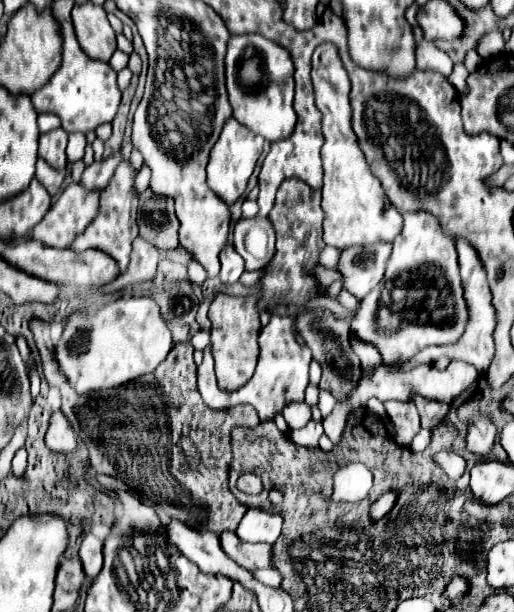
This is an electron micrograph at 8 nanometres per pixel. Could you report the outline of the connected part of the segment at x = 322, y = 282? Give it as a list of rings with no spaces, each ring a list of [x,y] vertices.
[[[318,266],[313,271],[313,274],[317,276],[317,280],[319,280],[319,289],[321,292],[325,292],[328,287],[334,281],[342,281],[342,276],[336,270],[328,269],[323,266]]]

